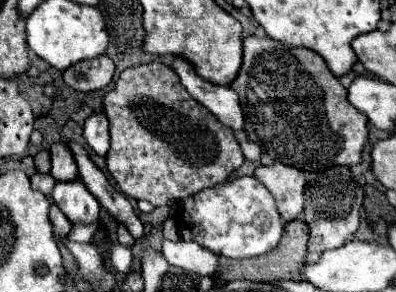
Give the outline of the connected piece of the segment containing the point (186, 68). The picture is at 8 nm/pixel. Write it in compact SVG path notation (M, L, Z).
M175 58L173 70L181 78L181 84L187 88L187 92L205 108L209 108L211 114L219 118L223 126L235 132L243 130L243 110L235 90L231 90L229 86L219 86L219 84L211 84L203 80L195 72L195 68L183 58Z

